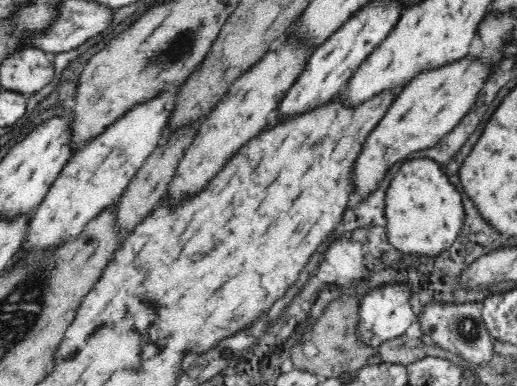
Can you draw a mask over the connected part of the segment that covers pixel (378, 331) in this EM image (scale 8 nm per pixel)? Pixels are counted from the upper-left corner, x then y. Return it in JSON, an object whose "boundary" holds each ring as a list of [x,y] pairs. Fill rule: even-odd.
{"boundary":[[[386,284],[370,290],[360,302],[358,315],[358,335],[362,343],[371,347],[377,347],[380,343],[404,335],[408,326],[418,318],[410,306],[410,288],[398,284]]]}

